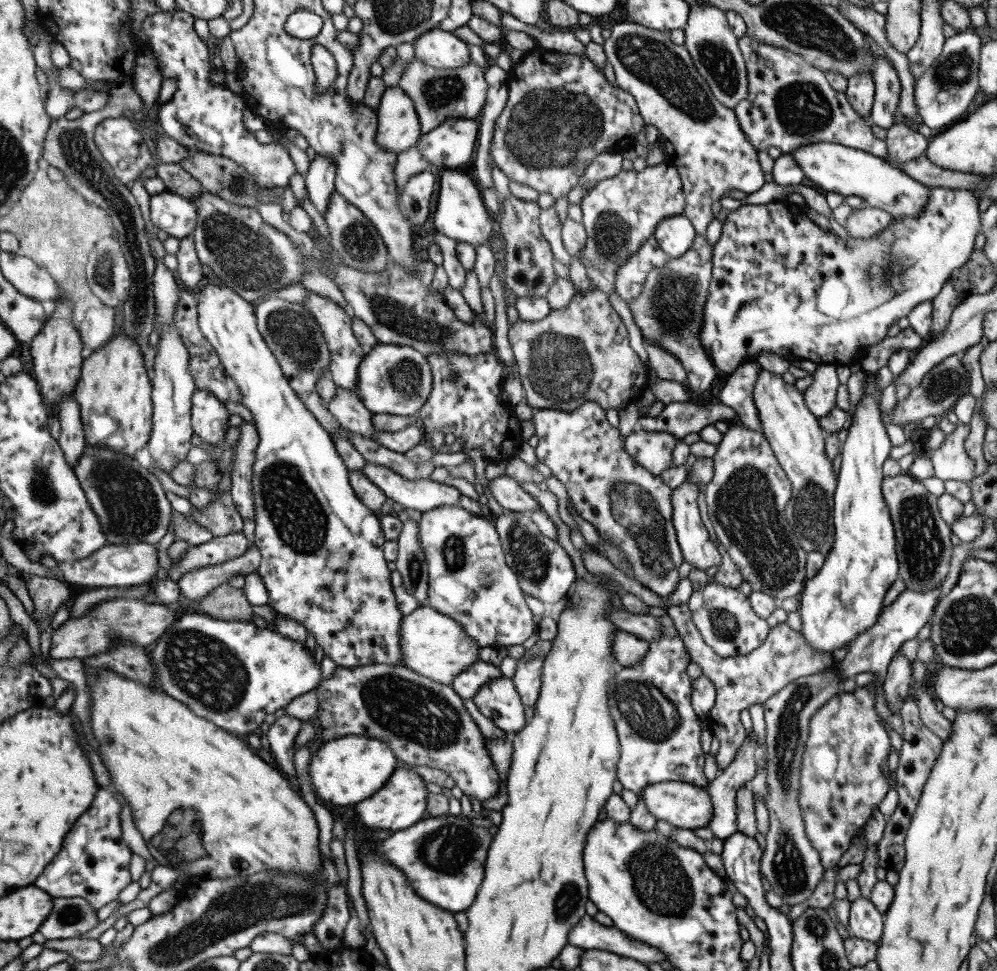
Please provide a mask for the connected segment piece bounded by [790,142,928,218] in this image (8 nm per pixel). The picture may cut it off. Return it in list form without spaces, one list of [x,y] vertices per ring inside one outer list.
[[[819,142],[811,146],[801,146],[791,152],[794,161],[801,167],[803,176],[820,188],[820,192],[835,192],[841,196],[859,196],[867,206],[888,212],[894,218],[917,216],[926,205],[928,188],[909,178],[887,160],[877,158],[861,150],[847,149],[847,146]]]

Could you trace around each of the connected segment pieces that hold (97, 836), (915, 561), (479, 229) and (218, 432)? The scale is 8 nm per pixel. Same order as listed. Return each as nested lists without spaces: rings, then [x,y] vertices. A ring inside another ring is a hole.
[[[107,788],[99,790],[94,804],[82,818],[79,818],[74,829],[70,831],[55,862],[51,862],[47,872],[43,871],[38,881],[34,883],[37,888],[45,890],[54,899],[85,898],[97,911],[107,906],[109,902],[117,900],[121,890],[133,883],[131,878],[133,850],[123,840],[123,834],[120,834],[119,818],[121,818],[123,806],[115,798],[116,795],[115,791],[111,792]]]
[[[904,473],[883,477],[880,490],[893,525],[898,576],[904,588],[923,592],[939,586],[949,570],[953,545],[949,539],[952,534],[950,526],[940,517],[936,497],[929,494],[919,481]]]
[[[439,168],[439,188],[436,194],[435,212],[433,213],[434,229],[441,234],[452,238],[456,243],[464,242],[473,248],[487,244],[493,235],[491,226],[492,215],[485,210],[479,190],[469,176],[459,174],[457,168]]]
[[[197,389],[194,394],[192,425],[194,431],[210,444],[219,445],[227,436],[229,410],[218,395],[208,390]]]

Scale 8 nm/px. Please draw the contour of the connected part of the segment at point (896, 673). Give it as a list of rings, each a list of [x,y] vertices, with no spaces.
[[[898,652],[894,654],[894,657],[889,661],[886,668],[885,678],[882,683],[882,694],[887,708],[891,714],[898,714],[902,702],[910,698],[907,694],[907,689],[910,686],[911,678],[911,661],[909,661],[903,655],[899,655]]]

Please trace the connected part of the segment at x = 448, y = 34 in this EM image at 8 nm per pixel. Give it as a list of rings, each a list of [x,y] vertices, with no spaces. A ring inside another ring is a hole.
[[[439,28],[426,30],[414,41],[414,45],[416,58],[420,58],[427,66],[457,69],[471,62],[467,45],[452,31]]]

